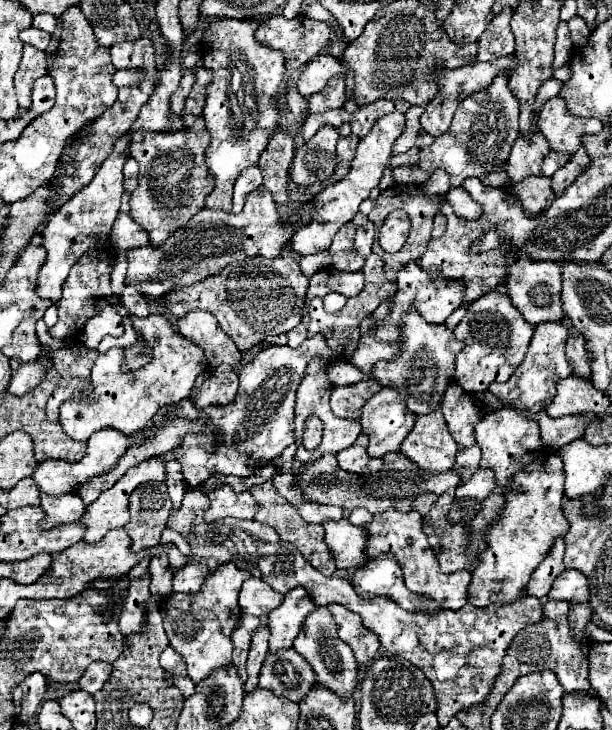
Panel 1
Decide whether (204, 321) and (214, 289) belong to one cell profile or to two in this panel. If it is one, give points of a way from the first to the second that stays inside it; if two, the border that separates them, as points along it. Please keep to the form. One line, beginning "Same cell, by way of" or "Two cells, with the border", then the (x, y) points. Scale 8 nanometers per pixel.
Two cells, with the border (179, 319), (193, 310), (211, 312), (217, 319), (219, 326), (234, 340), (237, 348), (242, 351)

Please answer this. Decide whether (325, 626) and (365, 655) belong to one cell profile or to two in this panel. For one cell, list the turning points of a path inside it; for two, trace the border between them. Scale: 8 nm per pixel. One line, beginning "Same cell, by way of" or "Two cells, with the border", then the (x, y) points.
Two cells, with the border (327, 607), (330, 615), (333, 615), (338, 624), (339, 638), (344, 640), (353, 649), (359, 668)

